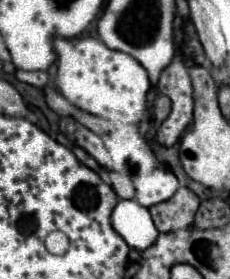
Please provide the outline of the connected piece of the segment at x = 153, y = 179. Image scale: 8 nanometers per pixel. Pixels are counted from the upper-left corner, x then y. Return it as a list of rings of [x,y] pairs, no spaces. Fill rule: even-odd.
[[[158,170],[152,176],[140,178],[136,182],[136,202],[150,208],[158,202],[168,200],[178,190],[178,180],[174,174]]]

